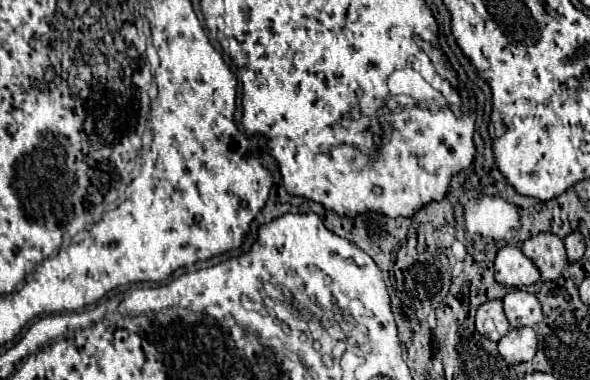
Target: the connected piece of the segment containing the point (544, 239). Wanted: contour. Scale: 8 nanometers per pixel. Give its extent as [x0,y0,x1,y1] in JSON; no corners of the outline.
[522,233,568,281]

